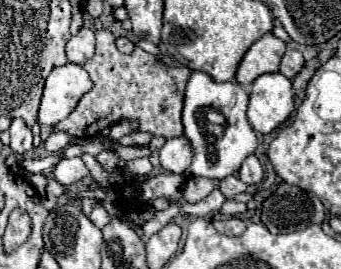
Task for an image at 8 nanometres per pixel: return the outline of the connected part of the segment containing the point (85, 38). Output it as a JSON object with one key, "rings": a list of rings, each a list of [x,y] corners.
{"rings":[[[85,27],[79,29],[79,33],[67,41],[65,51],[71,63],[85,63],[95,53],[95,33]]]}

